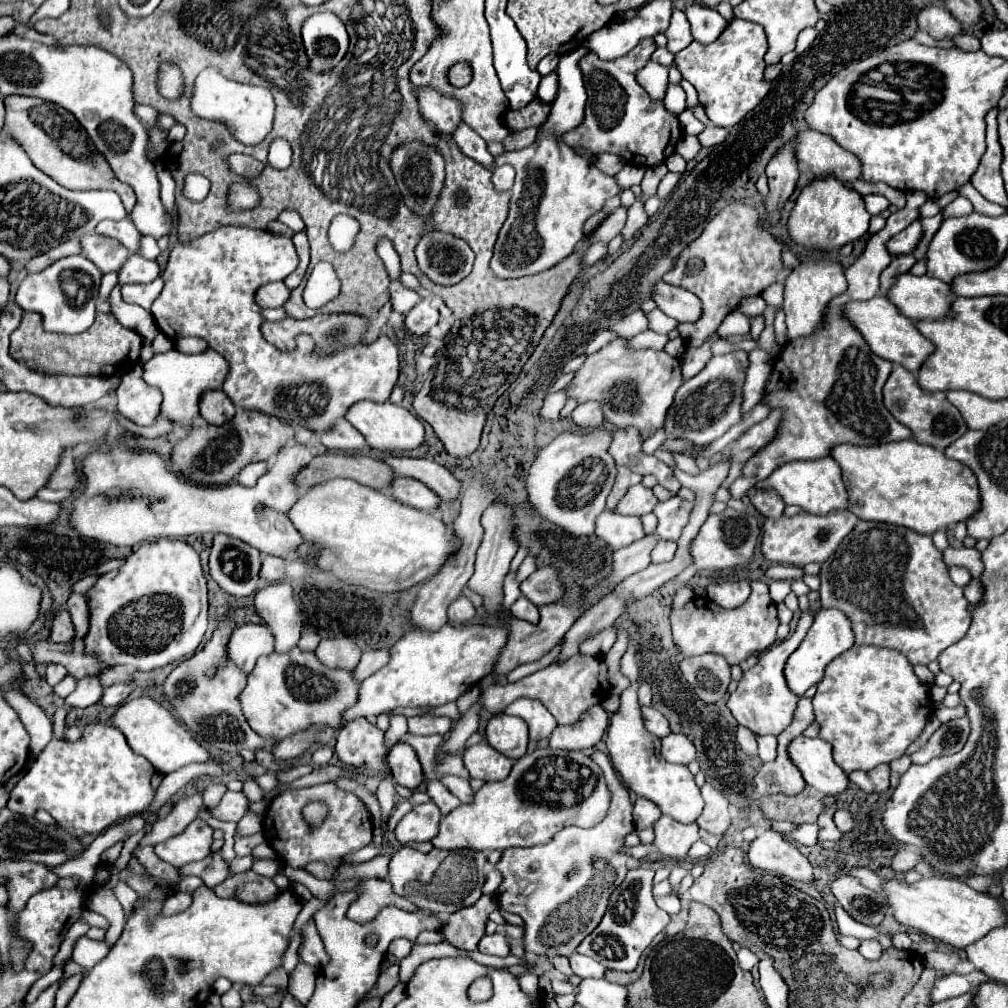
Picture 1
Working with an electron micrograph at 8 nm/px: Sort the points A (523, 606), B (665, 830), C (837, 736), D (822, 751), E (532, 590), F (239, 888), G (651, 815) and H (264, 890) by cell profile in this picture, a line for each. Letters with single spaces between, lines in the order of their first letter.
A
B
C
D
E
F H
G

